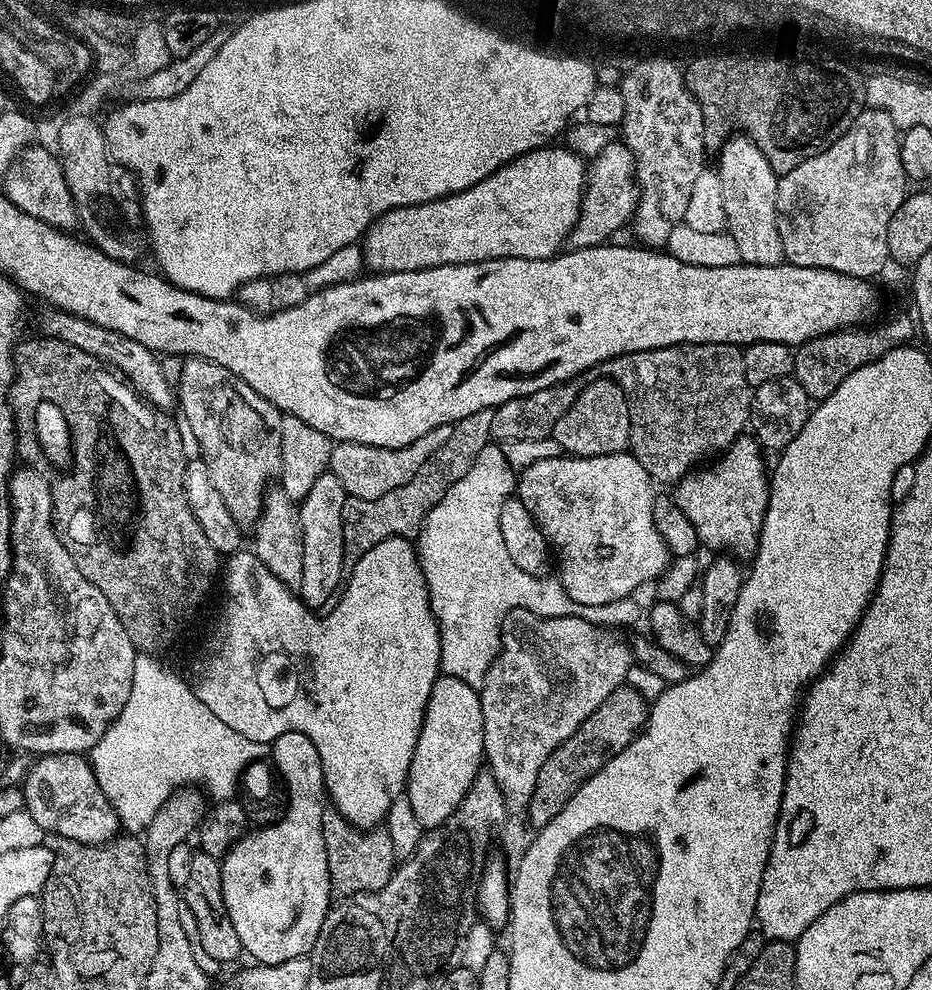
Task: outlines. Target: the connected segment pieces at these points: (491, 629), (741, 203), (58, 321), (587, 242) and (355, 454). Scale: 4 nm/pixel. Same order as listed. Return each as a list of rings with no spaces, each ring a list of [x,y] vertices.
[[[489,442],[476,453],[474,462],[454,486],[442,494],[442,498],[430,510],[416,536],[416,549],[424,582],[428,588],[428,600],[439,626],[440,670],[445,676],[460,678],[467,685],[478,688],[484,681],[500,648],[500,627],[506,614],[514,609],[524,609],[540,617],[580,617],[584,620],[584,606],[574,603],[562,587],[559,577],[527,574],[519,569],[503,541],[500,507],[516,491],[517,469],[512,469],[501,445]]]
[[[736,134],[724,141],[718,149],[722,186],[722,206],[726,210],[726,231],[738,246],[741,261],[754,266],[770,266],[784,260],[782,242],[776,221],[776,186],[778,173],[747,135]]]
[[[55,306],[47,309],[48,313],[40,320],[40,328],[49,340],[70,342],[70,346],[78,346],[78,350],[86,350],[94,358],[98,358],[105,366],[119,374],[126,381],[129,388],[137,396],[143,398],[157,410],[172,410],[178,404],[178,396],[174,386],[163,373],[161,357],[151,352],[142,342],[134,342],[134,338],[123,336],[106,326],[98,326],[86,318],[76,316],[73,312],[65,312],[63,308]]]
[[[617,142],[606,146],[602,154],[591,161],[586,172],[584,197],[580,203],[578,222],[568,235],[566,244],[569,249],[598,248],[609,243],[608,240],[620,227],[627,225],[636,214],[636,160],[630,149]]]
[[[451,424],[434,426],[434,430],[430,430],[430,434],[401,448],[383,448],[382,446],[341,440],[333,443],[328,466],[334,474],[334,478],[338,478],[338,482],[342,482],[344,491],[349,497],[381,498],[382,494],[387,494],[390,490],[396,490],[398,487],[404,486],[406,482],[410,482],[410,478],[413,478],[414,474],[421,469],[423,462],[430,458],[430,454],[434,454],[444,447],[446,438],[450,438],[451,433]]]

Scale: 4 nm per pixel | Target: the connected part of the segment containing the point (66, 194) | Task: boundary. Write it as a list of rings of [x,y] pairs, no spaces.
[[[29,146],[20,153],[2,177],[3,195],[22,209],[25,216],[38,218],[41,224],[49,224],[58,230],[72,230],[77,227],[76,203],[70,194],[70,186],[64,177],[61,157],[48,148]]]

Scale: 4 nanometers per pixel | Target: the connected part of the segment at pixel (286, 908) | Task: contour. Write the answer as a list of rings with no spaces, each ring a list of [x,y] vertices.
[[[287,732],[273,739],[270,760],[286,785],[286,811],[283,818],[263,830],[252,830],[241,836],[220,860],[220,868],[224,872],[222,898],[226,902],[230,922],[234,922],[234,930],[238,930],[241,949],[247,955],[249,952],[256,964],[281,964],[290,962],[290,958],[308,956],[334,900],[330,870],[326,866],[326,844],[322,842],[322,814],[325,809],[322,803],[326,796],[318,746],[314,746],[306,734]]]

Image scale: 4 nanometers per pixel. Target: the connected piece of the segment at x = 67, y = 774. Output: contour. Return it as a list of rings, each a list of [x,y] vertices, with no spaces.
[[[59,752],[57,756],[40,756],[37,764],[33,763],[24,773],[22,791],[24,808],[30,818],[41,827],[46,834],[61,836],[61,841],[73,840],[79,844],[106,844],[117,839],[122,825],[116,812],[110,806],[106,794],[98,786],[96,776],[92,772],[91,763],[83,755],[74,752]]]

